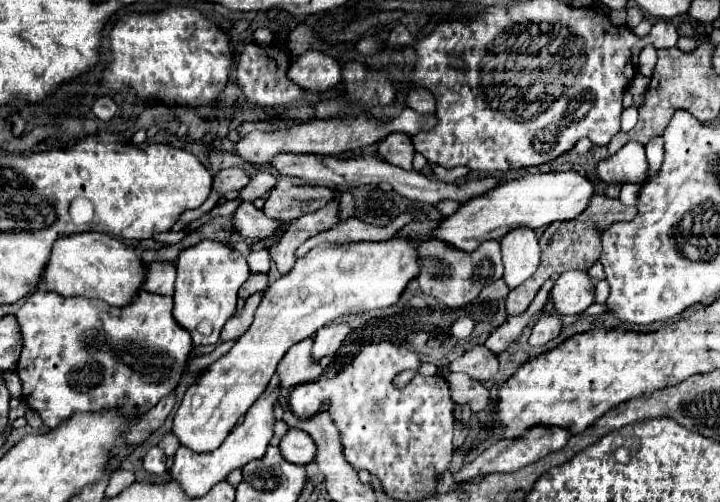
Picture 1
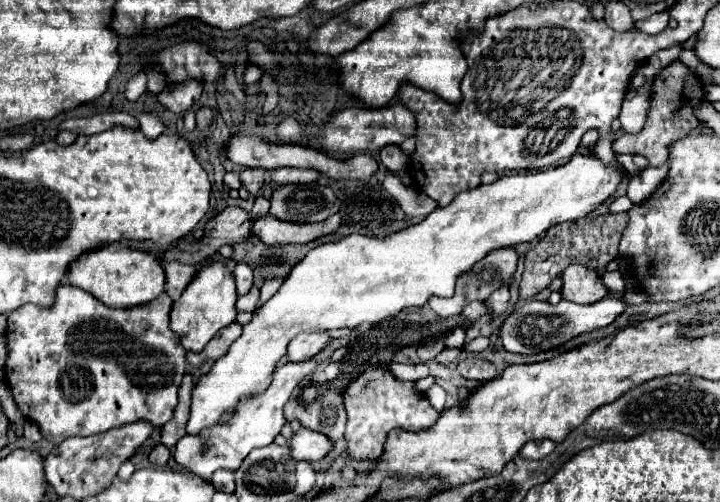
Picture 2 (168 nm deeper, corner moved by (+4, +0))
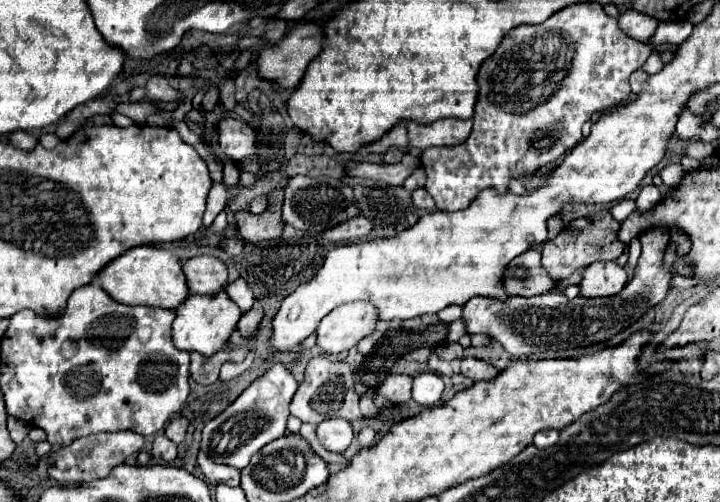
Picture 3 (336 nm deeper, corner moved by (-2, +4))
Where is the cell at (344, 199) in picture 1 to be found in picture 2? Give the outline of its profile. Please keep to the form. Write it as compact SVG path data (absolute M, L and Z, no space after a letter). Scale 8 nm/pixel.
M271 215L259 217L253 221L253 233L259 235L269 245L283 245L283 243L309 243L319 237L331 235L339 229L341 217L333 215L323 223L281 223Z

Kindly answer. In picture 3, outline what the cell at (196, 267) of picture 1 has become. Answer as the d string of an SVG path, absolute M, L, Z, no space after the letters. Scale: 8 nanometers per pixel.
M219 291L215 295L187 295L185 303L179 305L177 317L173 321L173 343L183 351L197 351L201 355L213 355L221 349L221 345L231 337L237 321L241 317L239 307L231 303L227 291Z

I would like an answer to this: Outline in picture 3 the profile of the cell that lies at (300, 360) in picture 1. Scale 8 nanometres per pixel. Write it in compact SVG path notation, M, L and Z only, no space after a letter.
M349 303L327 313L315 335L321 353L341 353L351 349L359 339L369 335L375 327L377 313L371 303Z

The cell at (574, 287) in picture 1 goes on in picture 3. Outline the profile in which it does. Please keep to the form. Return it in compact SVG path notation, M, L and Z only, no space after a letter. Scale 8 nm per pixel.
M615 261L591 263L579 283L583 297L609 297L619 293L627 283L627 273Z

